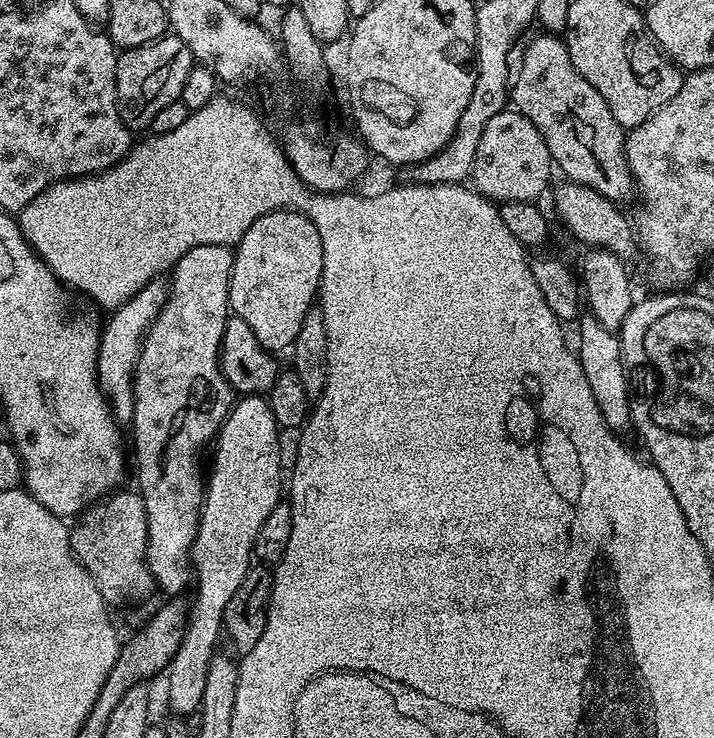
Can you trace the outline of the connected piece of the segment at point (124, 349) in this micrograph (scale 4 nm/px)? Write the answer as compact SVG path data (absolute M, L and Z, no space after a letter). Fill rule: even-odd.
M163 279L152 280L134 298L130 298L122 307L115 309L112 316L100 328L100 346L98 348L98 362L96 363L96 381L108 400L108 407L117 421L131 421L134 410L134 386L132 379L136 373L136 363L140 357L140 347L144 335L154 322L156 315L168 295L168 286Z

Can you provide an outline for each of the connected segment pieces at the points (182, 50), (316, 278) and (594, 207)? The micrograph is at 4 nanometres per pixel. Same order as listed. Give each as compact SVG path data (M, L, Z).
M171 34L121 51L116 58L116 105L125 126L129 130L147 129L162 106L170 106L170 102L180 99L182 86L186 86L186 74L190 74L193 66L190 46L186 46L182 38Z
M281 210L271 212L258 218L242 234L239 244L234 248L234 266L230 274L230 290L228 291L228 306L231 315L242 318L250 330L254 330L254 338L261 346L273 354L291 349L298 332L302 329L303 319L314 307L320 291L322 278L322 238L318 238L318 230L310 218L301 212Z
M563 183L551 189L550 197L552 196L552 204L556 207L556 216L564 223L565 230L578 243L584 244L585 249L604 248L625 262L631 261L631 256L637 255L638 252L636 234L629 217L627 215L624 217L616 209L619 208L617 201L598 194L596 190L590 190L590 186Z

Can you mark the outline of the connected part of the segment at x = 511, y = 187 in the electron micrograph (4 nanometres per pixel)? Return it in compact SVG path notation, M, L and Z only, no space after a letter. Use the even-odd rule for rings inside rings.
M505 110L494 114L482 130L482 139L478 141L478 152L474 154L474 164L470 175L470 184L480 195L493 202L509 204L510 202L539 201L539 196L549 191L548 179L554 173L550 150L538 134L538 126L530 122L521 112Z

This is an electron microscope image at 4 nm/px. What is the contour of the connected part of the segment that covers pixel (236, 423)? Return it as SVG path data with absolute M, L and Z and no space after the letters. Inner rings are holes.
M241 395L239 399L233 403L232 408L228 411L228 416L222 422L219 432L216 434L214 441L214 449L216 453L212 456L212 473L209 471L206 476L206 487L204 489L204 505L200 511L200 521L198 522L198 534L192 543L192 570L196 584L196 597L190 600L190 611L188 614L188 629L182 638L182 642L178 646L178 650L172 655L172 661L169 662L166 669L166 677L168 676L168 704L173 708L175 715L180 718L188 718L193 714L199 713L200 703L202 702L202 694L206 690L206 674L208 667L212 664L214 649L212 646L222 638L222 625L224 623L224 611L230 602L230 598L234 598L234 590L238 590L238 586L242 586L242 578L246 578L246 570L252 567L254 563L254 553L252 547L258 538L258 530L262 530L262 522L266 522L270 510L274 510L276 504L282 500L282 484L280 488L280 435L281 429L276 423L274 414L270 410L267 399L263 395L255 396Z

